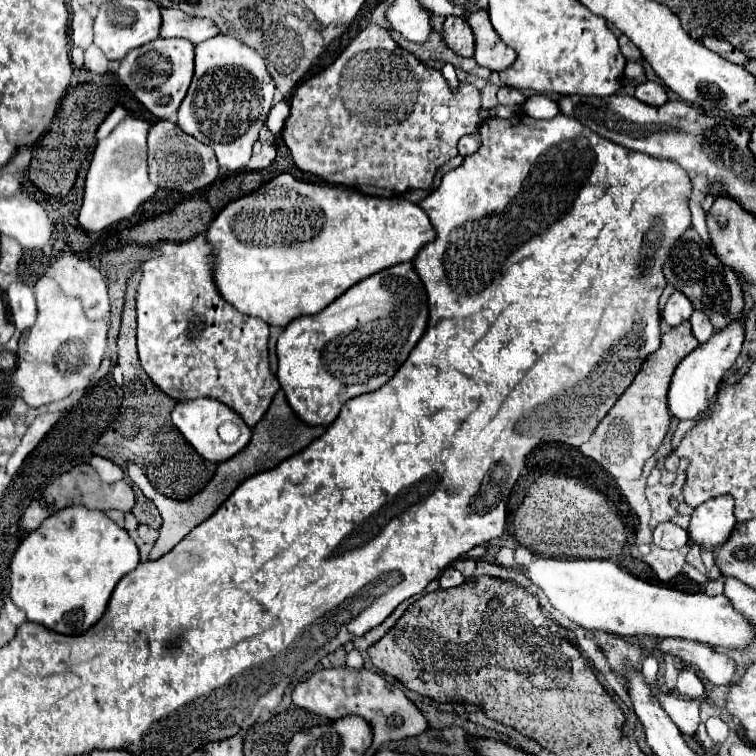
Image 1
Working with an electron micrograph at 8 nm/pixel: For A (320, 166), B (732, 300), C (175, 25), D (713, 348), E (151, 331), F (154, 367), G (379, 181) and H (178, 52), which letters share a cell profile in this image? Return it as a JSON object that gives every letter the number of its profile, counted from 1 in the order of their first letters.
{"A":1,"B":2,"C":3,"D":4,"E":5,"F":5,"G":1,"H":6}

